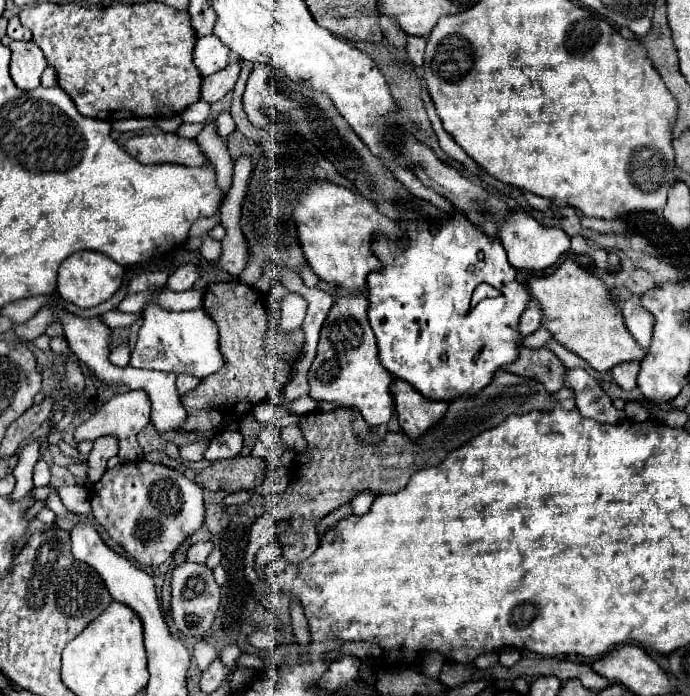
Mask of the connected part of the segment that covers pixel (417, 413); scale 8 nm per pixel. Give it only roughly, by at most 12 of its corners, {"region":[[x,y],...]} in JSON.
{"region":[[396,379],[392,393],[402,431],[418,441],[448,409]]}

